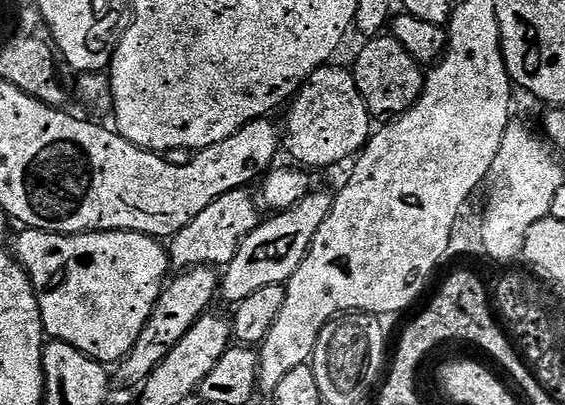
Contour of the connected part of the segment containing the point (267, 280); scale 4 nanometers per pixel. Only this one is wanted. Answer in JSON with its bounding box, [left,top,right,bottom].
[221,190,332,305]

